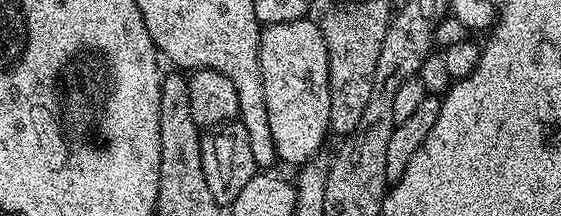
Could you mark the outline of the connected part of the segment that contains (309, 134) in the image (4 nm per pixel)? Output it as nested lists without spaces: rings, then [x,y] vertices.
[[[310,17],[289,20],[285,24],[264,25],[259,31],[259,63],[261,64],[261,84],[265,88],[265,104],[269,112],[269,132],[273,132],[275,141],[275,156],[280,163],[288,162],[294,168],[302,167],[310,163],[311,158],[323,146],[323,140],[329,136],[331,128],[331,97],[329,96],[329,56],[327,55],[327,45],[323,39],[323,28],[318,21],[311,22]]]

